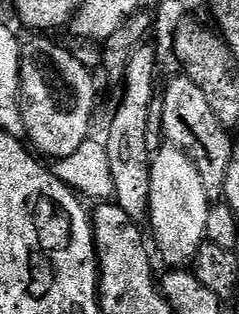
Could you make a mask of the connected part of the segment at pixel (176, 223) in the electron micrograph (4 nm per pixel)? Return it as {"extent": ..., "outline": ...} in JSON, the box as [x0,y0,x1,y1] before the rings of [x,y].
{"extent":[148,145,212,268],"outline":[[[163,145],[163,150],[151,157],[152,192],[150,193],[150,213],[148,226],[154,229],[152,242],[162,253],[162,258],[170,268],[182,268],[193,263],[203,242],[208,238],[208,220],[212,209],[211,191],[206,189],[204,180],[196,164],[183,150],[175,146]]]}

